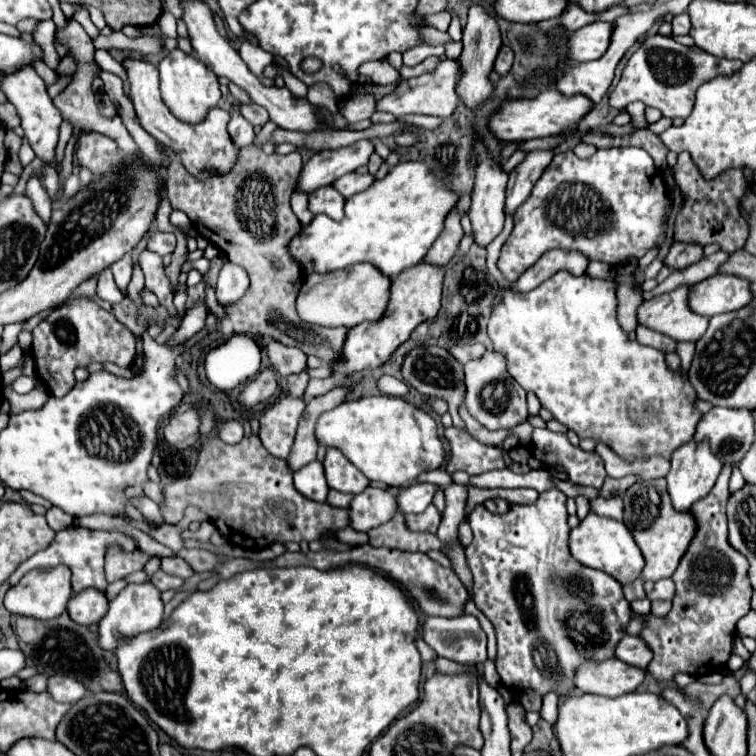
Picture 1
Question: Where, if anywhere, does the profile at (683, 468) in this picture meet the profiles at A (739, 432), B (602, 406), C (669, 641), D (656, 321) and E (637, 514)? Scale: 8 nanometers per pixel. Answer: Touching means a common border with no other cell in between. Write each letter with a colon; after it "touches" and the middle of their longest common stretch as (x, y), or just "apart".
A: touches (710, 449)
B: touches (679, 447)
C: touches (709, 491)
D: apart
E: touches (670, 498)

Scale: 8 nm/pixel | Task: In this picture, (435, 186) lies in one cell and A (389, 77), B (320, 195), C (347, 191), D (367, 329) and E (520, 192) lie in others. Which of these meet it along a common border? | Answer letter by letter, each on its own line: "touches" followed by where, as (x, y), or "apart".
A: apart
B: touches (331, 217)
C: touches (362, 191)
D: touches (406, 268)
E: apart

